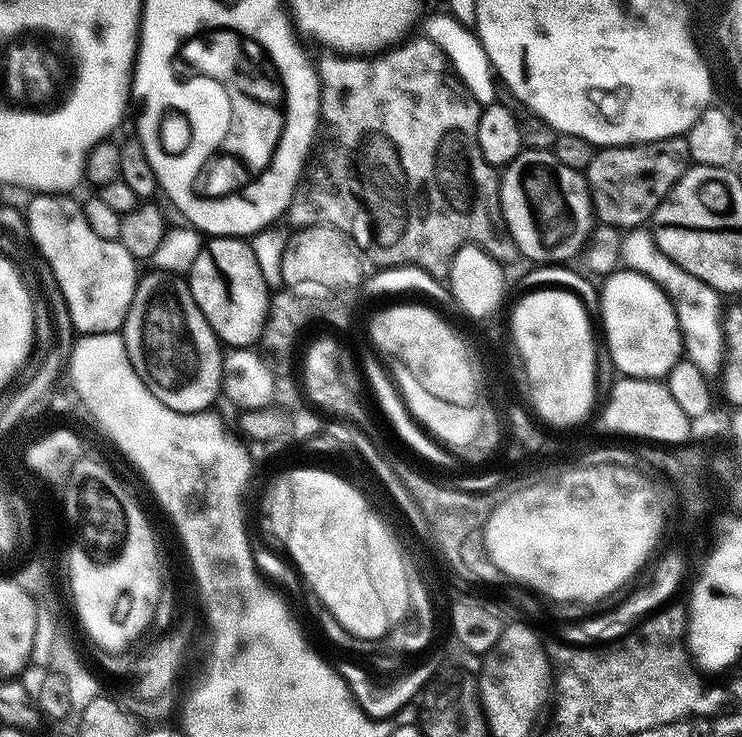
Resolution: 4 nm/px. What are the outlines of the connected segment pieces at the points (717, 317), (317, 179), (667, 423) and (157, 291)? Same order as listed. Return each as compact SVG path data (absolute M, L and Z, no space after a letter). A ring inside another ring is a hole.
M644 226L629 228L621 235L619 263L629 272L637 272L646 278L650 278L668 295L676 311L678 326L682 333L682 348L686 353L687 359L692 360L694 366L698 366L698 370L702 370L706 374L713 374L712 372L714 371L717 373L721 369L721 362L724 357L722 308L720 312L721 293L710 287L706 282L694 278L694 274L682 270L682 266L678 266L670 257L662 254L662 250L656 244L656 240L653 238L651 231Z
M427 38L412 39L405 39L371 58L357 58L352 54L324 54L328 56L321 58L320 64L318 63L320 120L323 127L324 124L328 127L328 141L325 142L324 149L320 153L317 151L307 161L302 179L296 185L292 201L288 203L286 220L292 223L293 229L325 224L331 228L337 228L339 232L345 232L357 249L367 259L369 256L377 264L375 267L380 270L397 268L400 265L412 265L430 273L436 280L444 282L448 279L448 271L452 265L454 254L458 254L458 250L465 248L467 244L485 248L501 264L508 265L518 256L518 253L514 238L504 221L504 211L500 205L500 176L497 169L493 168L490 162L486 162L486 158L482 158L482 150L478 146L478 118L482 106L456 77L456 73L448 65L446 54L442 54L438 45L430 42Z
M637 376L617 379L608 401L604 404L604 424L609 433L637 436L640 442L655 442L660 446L687 445L694 422L674 402L667 383L660 380L640 380Z
M151 270L136 281L134 302L130 302L130 310L124 319L122 335L126 354L138 370L138 378L146 382L150 394L158 398L170 410L175 412L202 412L213 407L212 404L221 395L222 362L224 352L222 342L216 331L206 322L202 310L198 310L198 302L194 302L194 294L188 288L187 279L174 272Z

